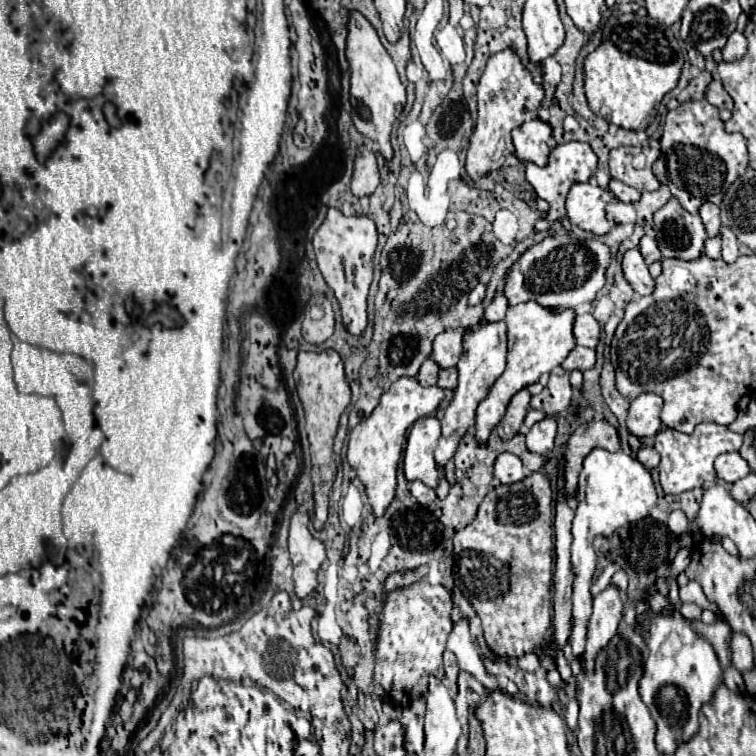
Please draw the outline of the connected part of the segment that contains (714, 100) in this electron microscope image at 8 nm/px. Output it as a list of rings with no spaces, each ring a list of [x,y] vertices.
[[[715,76],[713,82],[707,86],[705,98],[707,98],[709,104],[713,104],[713,106],[717,106],[717,108],[727,108],[727,110],[733,108],[733,98],[725,92],[725,88],[723,88],[723,84],[721,84],[721,80],[719,80],[717,76]]]

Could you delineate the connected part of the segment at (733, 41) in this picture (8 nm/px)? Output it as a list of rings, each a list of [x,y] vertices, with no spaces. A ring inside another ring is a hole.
[[[733,32],[723,48],[723,60],[725,62],[737,62],[747,52],[747,40],[741,32]]]

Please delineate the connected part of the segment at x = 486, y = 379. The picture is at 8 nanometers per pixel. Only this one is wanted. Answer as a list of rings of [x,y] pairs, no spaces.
[[[481,322],[479,326],[467,330],[463,338],[463,354],[459,358],[457,370],[459,370],[459,386],[455,390],[455,396],[445,410],[443,416],[443,436],[439,440],[439,446],[435,450],[435,462],[439,468],[445,468],[447,462],[455,456],[455,450],[459,448],[461,438],[467,434],[467,430],[475,424],[475,410],[479,402],[487,396],[489,388],[493,382],[503,374],[505,370],[505,354],[507,354],[507,338],[505,338],[505,322],[495,322],[495,324],[485,324]]]

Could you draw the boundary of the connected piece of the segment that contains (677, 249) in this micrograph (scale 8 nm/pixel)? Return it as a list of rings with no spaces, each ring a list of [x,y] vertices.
[[[671,198],[653,216],[653,230],[663,258],[695,260],[703,254],[707,240],[699,214],[689,214],[677,198]]]

